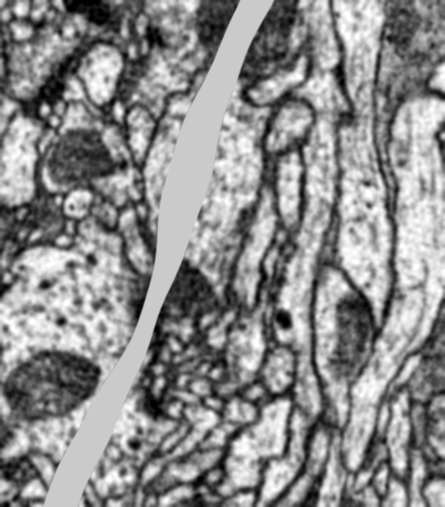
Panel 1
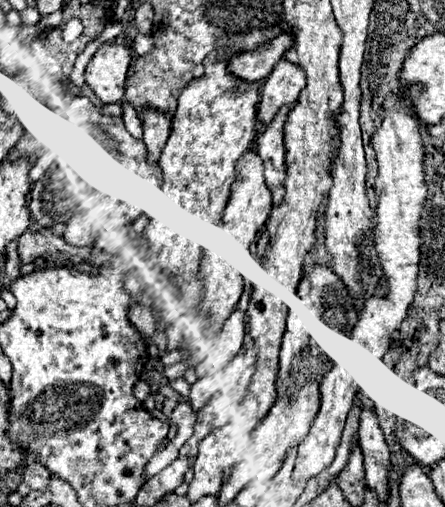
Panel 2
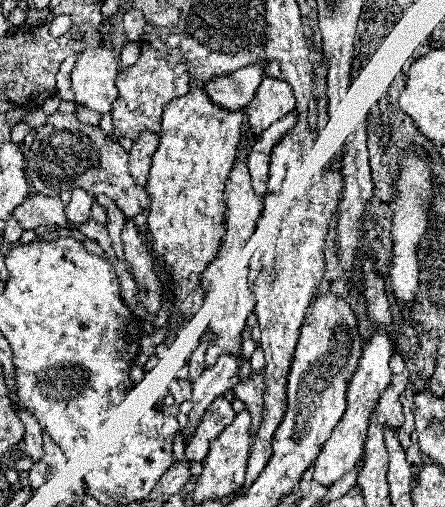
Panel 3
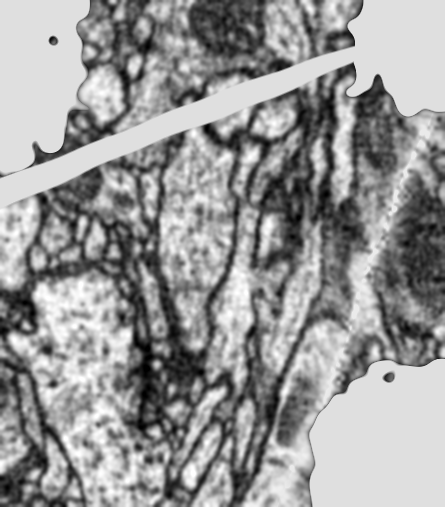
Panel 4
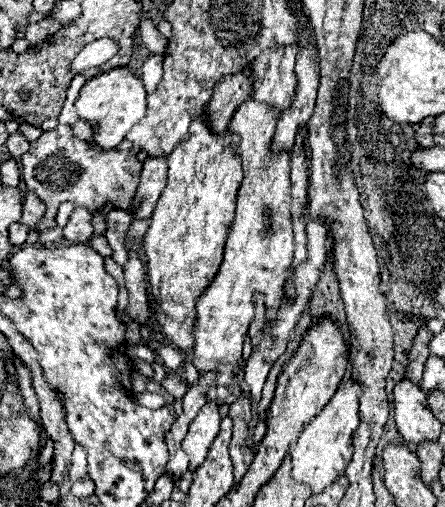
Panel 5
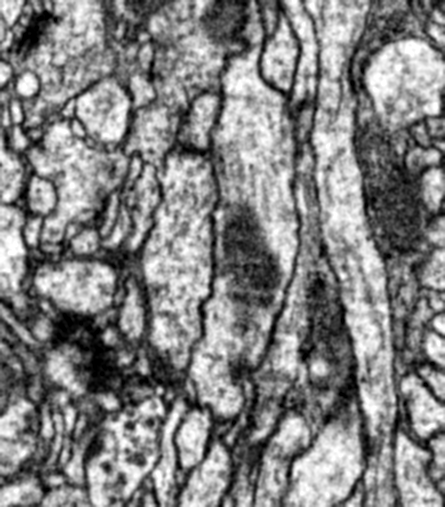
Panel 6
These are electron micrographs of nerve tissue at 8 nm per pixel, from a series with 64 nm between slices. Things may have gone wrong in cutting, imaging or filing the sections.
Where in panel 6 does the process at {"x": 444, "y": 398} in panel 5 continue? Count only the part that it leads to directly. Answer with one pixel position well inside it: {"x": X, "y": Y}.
{"x": 444, "y": 386}

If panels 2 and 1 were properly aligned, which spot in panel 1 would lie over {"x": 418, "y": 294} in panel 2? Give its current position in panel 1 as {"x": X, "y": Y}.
{"x": 440, "y": 312}

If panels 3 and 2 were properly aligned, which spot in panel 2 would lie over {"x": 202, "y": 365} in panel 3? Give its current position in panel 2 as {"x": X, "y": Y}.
{"x": 198, "y": 370}

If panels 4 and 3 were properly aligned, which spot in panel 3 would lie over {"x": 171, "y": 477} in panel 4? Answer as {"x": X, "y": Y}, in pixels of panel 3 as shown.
{"x": 178, "y": 448}

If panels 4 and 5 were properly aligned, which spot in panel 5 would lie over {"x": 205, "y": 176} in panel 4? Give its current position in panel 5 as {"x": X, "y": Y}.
{"x": 212, "y": 157}

